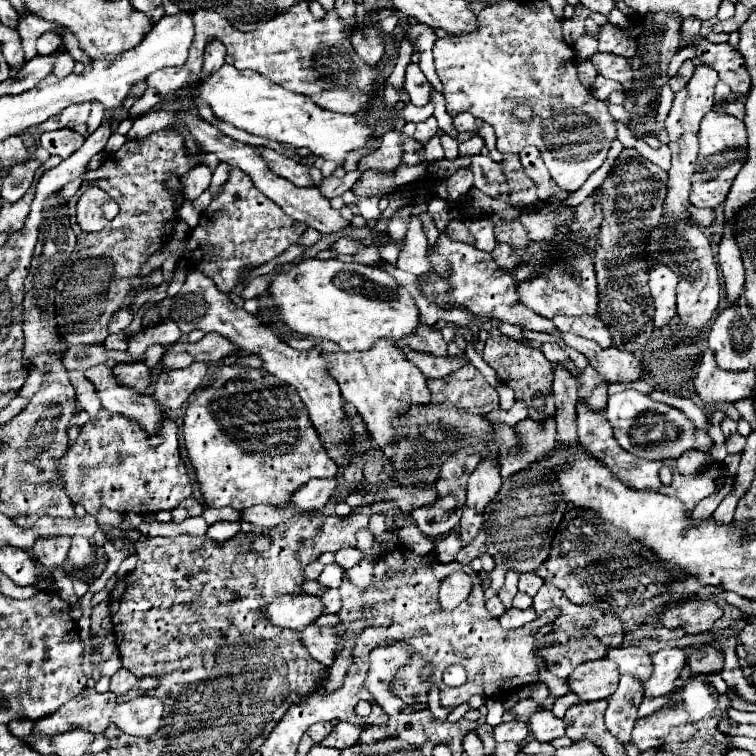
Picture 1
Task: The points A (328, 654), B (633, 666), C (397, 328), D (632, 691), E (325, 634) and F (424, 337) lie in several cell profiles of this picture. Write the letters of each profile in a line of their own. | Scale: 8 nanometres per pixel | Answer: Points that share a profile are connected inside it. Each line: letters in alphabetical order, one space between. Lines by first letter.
A E
B
C
D
F

